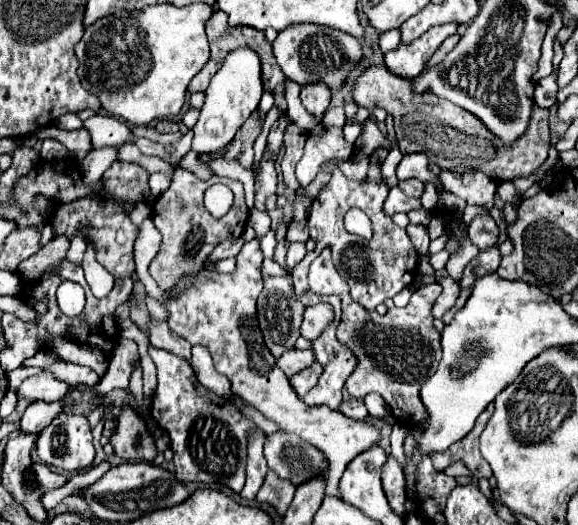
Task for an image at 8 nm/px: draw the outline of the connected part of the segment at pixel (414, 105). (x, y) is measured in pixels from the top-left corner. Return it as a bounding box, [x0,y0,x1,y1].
[353,66,549,182]

